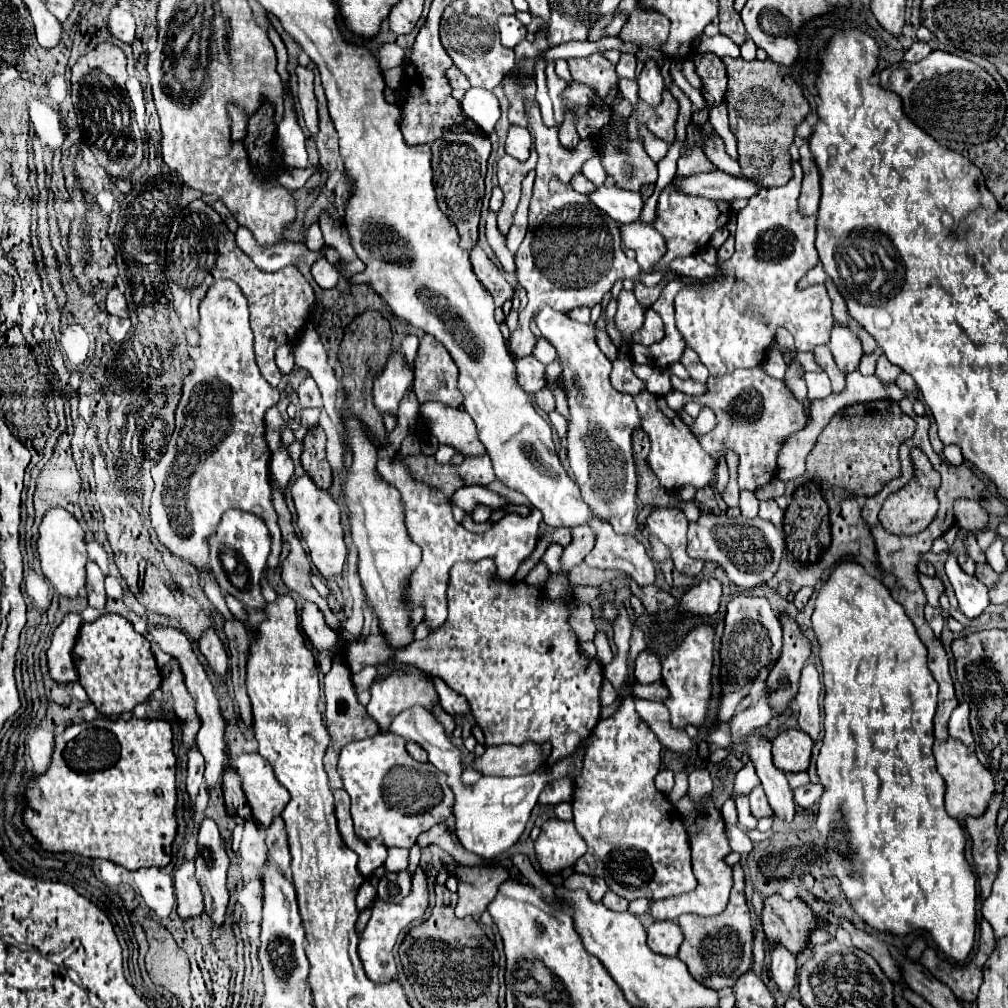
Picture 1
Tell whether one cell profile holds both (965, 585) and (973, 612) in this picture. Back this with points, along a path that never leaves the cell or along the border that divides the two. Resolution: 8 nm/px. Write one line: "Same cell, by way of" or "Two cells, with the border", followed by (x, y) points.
Same cell, by way of (965, 599)

